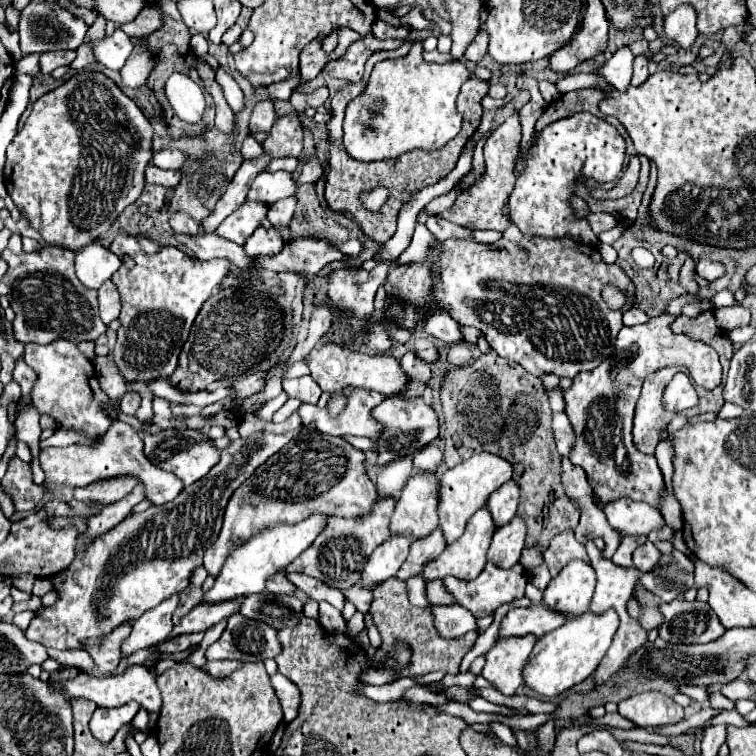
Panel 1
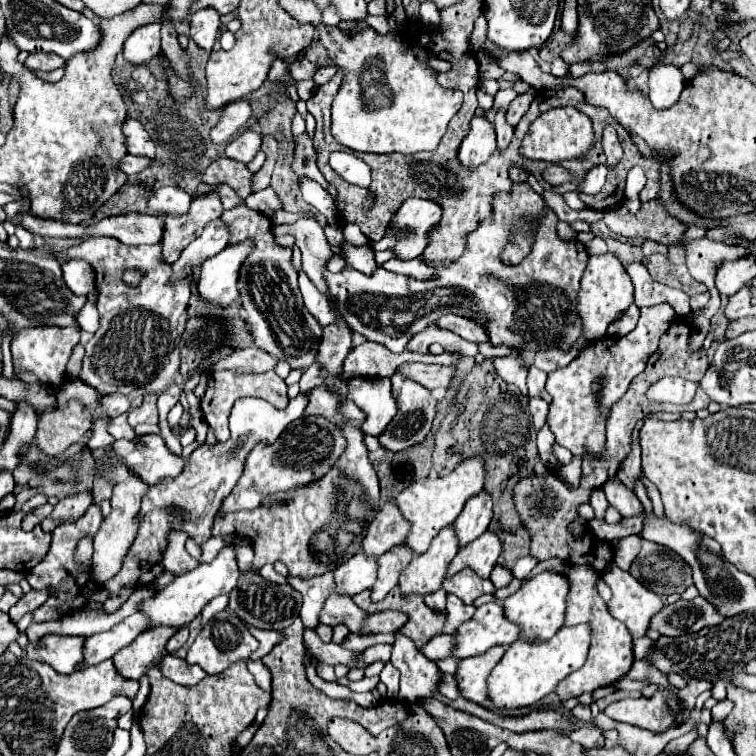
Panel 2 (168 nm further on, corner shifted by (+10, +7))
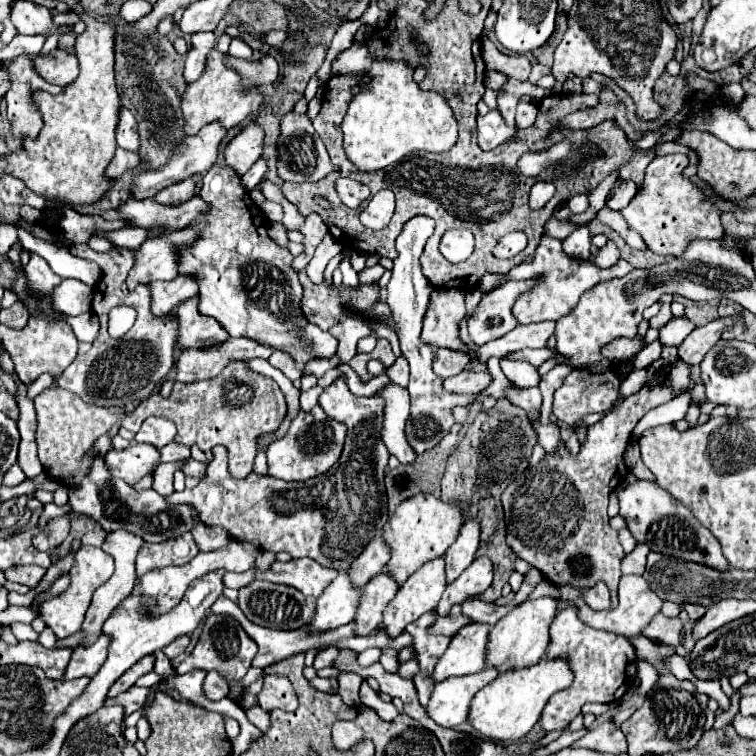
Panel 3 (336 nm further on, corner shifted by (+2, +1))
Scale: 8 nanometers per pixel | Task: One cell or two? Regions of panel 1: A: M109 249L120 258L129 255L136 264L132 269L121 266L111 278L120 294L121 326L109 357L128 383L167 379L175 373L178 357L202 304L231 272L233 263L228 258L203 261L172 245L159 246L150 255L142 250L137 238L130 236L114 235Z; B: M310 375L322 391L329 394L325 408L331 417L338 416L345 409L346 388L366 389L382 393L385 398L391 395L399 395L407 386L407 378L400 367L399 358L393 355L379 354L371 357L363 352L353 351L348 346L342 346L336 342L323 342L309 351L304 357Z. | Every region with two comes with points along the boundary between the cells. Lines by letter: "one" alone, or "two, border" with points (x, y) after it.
A: one
B: one

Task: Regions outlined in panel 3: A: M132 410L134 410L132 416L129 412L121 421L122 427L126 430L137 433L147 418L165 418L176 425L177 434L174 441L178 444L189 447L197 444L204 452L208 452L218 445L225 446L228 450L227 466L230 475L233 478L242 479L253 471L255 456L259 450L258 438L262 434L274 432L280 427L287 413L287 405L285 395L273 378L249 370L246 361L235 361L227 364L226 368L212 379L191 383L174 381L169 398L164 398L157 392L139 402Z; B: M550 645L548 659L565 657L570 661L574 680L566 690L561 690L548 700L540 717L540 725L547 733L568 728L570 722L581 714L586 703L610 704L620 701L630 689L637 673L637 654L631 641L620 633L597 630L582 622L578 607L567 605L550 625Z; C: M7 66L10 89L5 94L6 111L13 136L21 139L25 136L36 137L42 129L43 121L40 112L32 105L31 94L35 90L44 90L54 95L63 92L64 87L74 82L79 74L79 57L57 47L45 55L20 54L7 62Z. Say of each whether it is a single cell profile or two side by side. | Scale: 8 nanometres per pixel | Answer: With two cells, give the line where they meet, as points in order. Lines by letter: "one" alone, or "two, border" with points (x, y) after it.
A: one
B: one
C: two, border (35, 56), (33, 58), (33, 67), (48, 82), (63, 87)

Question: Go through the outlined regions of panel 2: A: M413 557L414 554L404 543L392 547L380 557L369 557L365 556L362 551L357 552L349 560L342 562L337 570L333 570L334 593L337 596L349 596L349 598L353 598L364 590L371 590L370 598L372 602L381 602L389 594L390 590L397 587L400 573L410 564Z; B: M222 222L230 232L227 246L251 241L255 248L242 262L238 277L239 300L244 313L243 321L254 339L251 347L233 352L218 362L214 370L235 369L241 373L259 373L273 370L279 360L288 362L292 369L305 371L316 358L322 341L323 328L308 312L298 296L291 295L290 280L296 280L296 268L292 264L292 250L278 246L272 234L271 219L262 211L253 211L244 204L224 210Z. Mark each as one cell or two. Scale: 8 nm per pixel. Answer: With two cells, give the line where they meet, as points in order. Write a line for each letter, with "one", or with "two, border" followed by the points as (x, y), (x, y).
A: two, border (377, 557), (376, 576), (371, 589)
B: two, border (252, 344), (264, 349), (278, 360)

